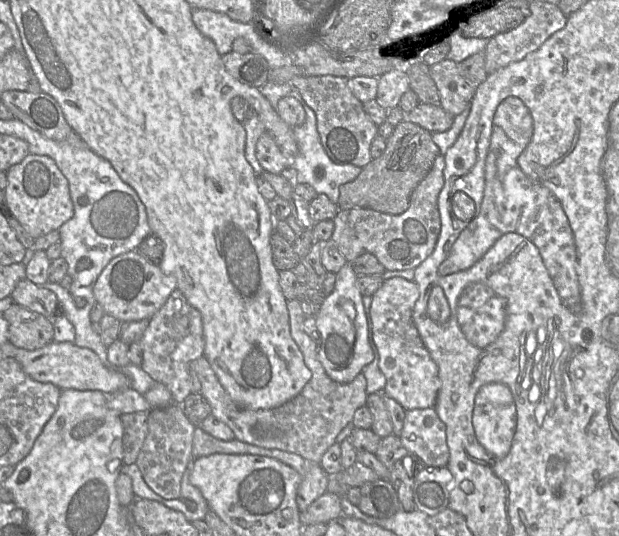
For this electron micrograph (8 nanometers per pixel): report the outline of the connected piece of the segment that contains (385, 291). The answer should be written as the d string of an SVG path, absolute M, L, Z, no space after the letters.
M402 277L384 280L373 294L370 308L373 341L379 355L379 369L386 378L382 394L398 402L405 410L435 406L440 378L438 366L422 342L413 322L413 309L419 297L414 281Z

